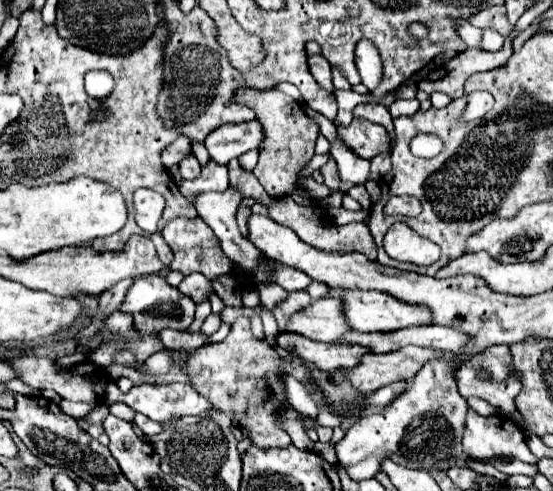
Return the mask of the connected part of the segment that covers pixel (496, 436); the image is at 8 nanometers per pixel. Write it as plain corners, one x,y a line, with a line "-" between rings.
473,409
467,411
467,427
463,433
463,453
469,459
477,459
477,461
489,461
489,459
519,459
523,463
533,465
537,461
537,457
531,453
525,433
521,427
517,427
509,417
499,417
499,415
491,415
491,417
481,417
479,413
475,413

